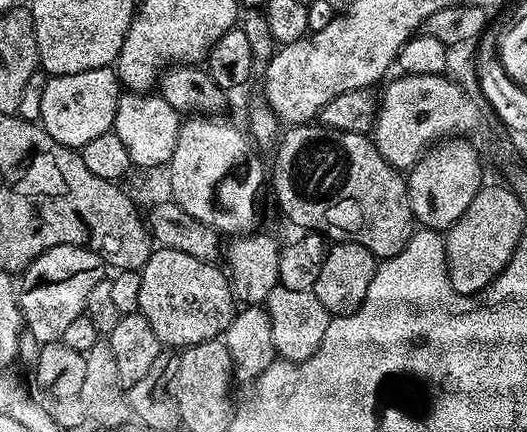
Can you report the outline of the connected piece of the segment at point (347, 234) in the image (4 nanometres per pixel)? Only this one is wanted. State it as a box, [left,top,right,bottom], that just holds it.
[274,122,416,258]

